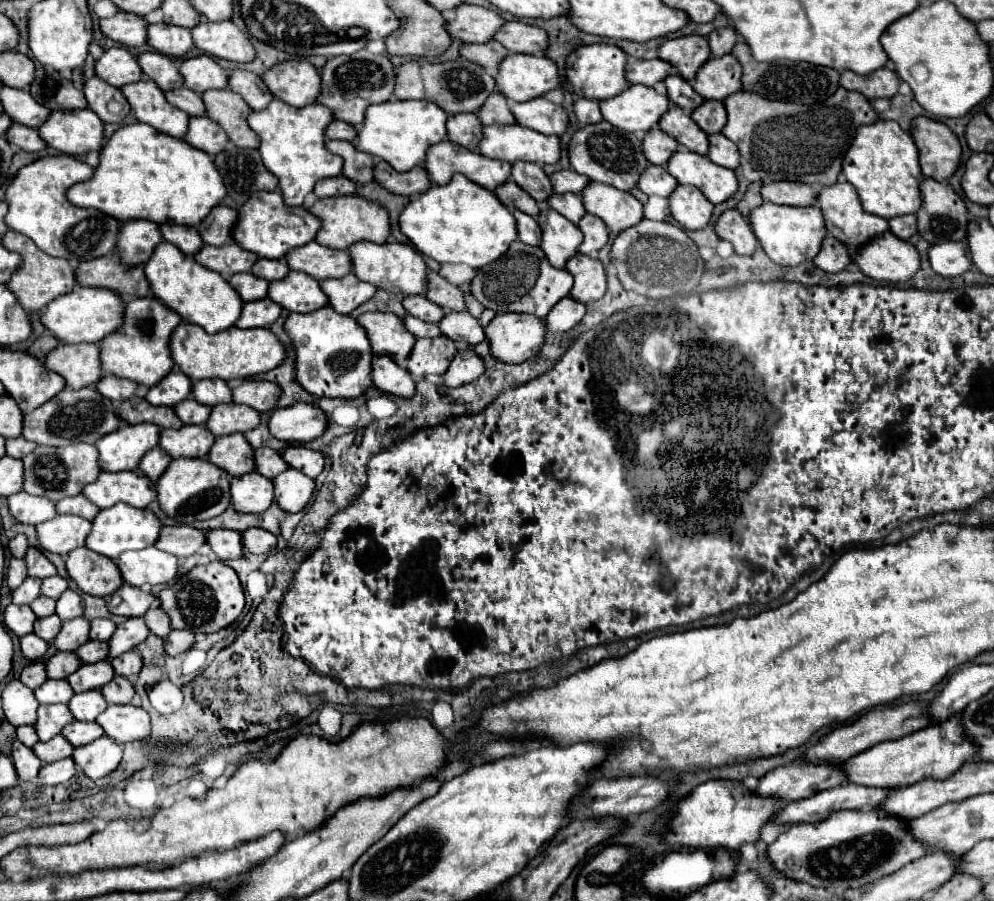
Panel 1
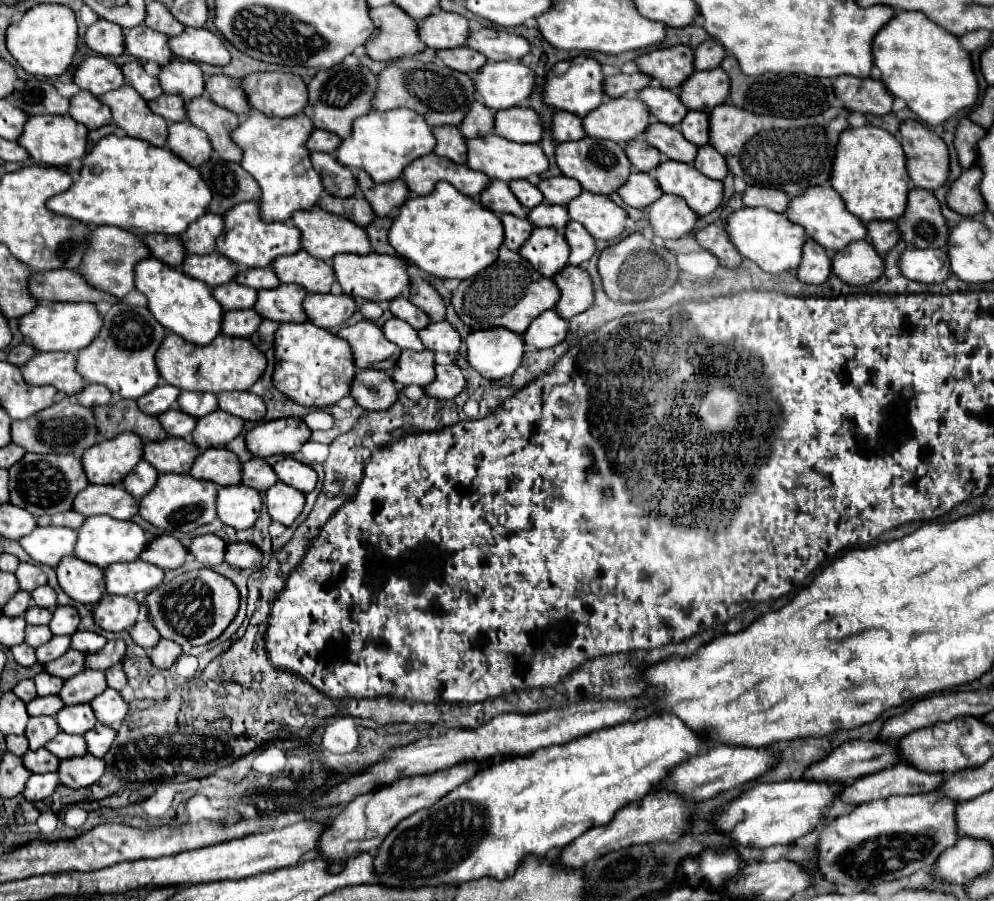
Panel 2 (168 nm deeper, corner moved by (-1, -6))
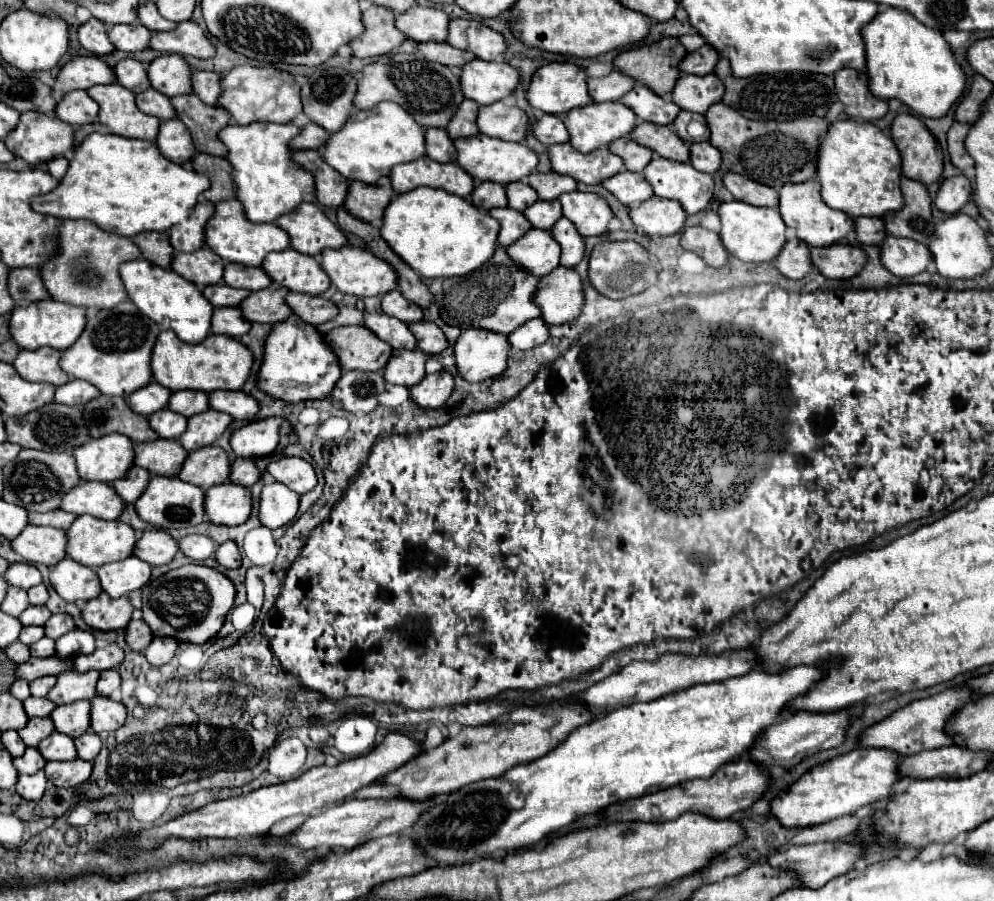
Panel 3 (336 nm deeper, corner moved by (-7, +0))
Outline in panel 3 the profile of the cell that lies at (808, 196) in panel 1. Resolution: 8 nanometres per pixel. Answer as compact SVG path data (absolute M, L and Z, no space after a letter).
M726 172L722 176L722 184L732 192L734 200L752 204L752 206L778 206L778 192L770 186L748 180L746 176L738 176L734 172Z

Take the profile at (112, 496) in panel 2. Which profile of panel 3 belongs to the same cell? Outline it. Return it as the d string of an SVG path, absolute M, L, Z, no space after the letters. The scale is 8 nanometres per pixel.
M80 482L62 498L60 510L72 512L76 516L90 514L102 520L118 520L122 514L124 500L114 492L110 484Z

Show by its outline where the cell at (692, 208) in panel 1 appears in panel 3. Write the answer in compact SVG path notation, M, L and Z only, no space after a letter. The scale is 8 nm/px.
M650 198L636 208L630 208L630 220L636 232L646 236L670 236L678 234L684 226L686 212L674 200Z

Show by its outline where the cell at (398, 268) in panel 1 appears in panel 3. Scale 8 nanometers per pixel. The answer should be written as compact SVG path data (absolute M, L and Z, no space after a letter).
M342 246L342 248L324 248L322 250L322 270L328 274L330 282L336 286L338 292L342 294L354 294L354 296L378 296L386 294L396 288L396 274L390 268L390 264L376 256L372 252L356 248L356 246Z

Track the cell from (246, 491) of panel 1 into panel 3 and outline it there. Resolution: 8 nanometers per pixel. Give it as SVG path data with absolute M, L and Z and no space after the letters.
M218 484L206 490L206 516L212 524L238 526L252 512L250 490L236 484Z

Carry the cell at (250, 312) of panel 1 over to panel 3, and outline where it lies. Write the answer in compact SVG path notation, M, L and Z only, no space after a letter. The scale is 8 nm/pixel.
M216 308L212 316L212 332L226 336L242 336L250 330L250 322L242 318L240 308Z

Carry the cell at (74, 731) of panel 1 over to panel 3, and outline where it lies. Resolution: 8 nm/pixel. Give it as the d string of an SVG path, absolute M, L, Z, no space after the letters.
M52 732L48 738L44 738L38 746L38 752L44 756L44 760L56 760L56 762L66 762L76 758L74 750L74 740L68 736L62 736L58 732Z

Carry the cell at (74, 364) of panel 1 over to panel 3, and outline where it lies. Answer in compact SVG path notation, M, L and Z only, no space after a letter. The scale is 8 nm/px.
M38 348L38 350L22 350L12 366L16 372L28 382L48 382L54 386L62 386L68 382L68 376L58 366L60 352L54 348Z

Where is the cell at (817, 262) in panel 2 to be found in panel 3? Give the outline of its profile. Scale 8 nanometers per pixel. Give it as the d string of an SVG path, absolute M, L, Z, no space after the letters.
M792 238L784 244L782 252L772 260L772 266L790 280L802 280L812 270L810 248L798 238Z

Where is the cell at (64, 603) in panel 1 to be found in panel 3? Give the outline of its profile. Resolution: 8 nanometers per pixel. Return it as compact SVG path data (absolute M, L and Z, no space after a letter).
M54 614L44 626L46 626L46 638L52 638L52 640L58 640L66 632L74 630L74 622L68 614Z

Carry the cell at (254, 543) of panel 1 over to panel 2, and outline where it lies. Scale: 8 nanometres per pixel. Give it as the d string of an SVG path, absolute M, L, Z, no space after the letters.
M232 542L226 548L226 562L238 564L242 568L260 568L262 550L258 546L252 546L250 542Z

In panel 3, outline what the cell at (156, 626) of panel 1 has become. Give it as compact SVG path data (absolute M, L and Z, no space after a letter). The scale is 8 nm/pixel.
M130 620L130 624L126 626L126 644L134 652L144 652L152 638L152 630L144 620Z

